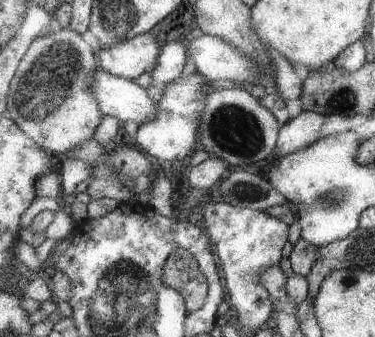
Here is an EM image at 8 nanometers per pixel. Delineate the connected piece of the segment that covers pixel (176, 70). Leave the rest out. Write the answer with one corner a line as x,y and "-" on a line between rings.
186,38
166,44
161,56
158,58
157,66
151,72
152,84
163,87
178,79
183,74
183,68
185,68
185,64
189,60
189,56
187,56
189,52

